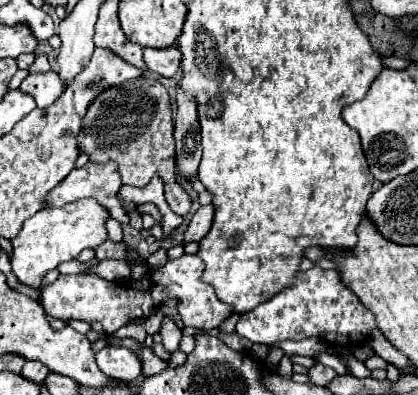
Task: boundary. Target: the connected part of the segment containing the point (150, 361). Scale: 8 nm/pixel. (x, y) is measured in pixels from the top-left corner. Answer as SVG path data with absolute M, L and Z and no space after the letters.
M143 343L143 349L139 349L139 355L141 355L141 361L143 361L143 371L149 371L149 373L143 373L143 377L157 375L163 369L167 369L167 363L163 359L159 359L145 343Z

